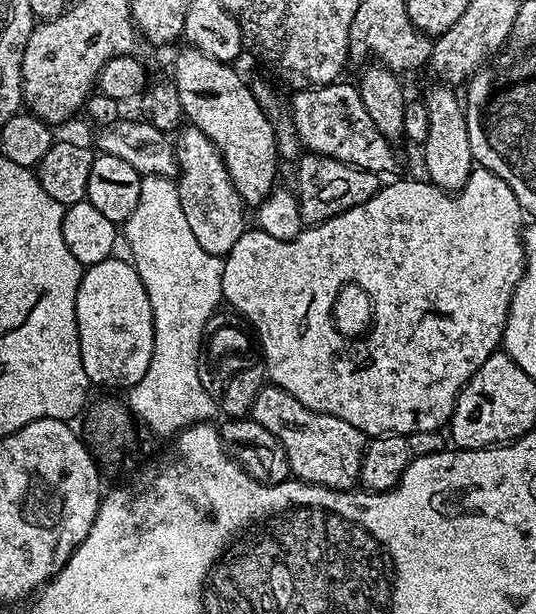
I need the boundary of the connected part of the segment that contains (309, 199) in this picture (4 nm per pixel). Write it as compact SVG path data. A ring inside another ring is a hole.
M307 152L299 160L293 190L298 197L303 224L324 222L349 208L365 204L365 200L372 198L381 185L380 175L372 174L370 170L358 170L355 166L338 162L336 158L326 158L324 154Z

